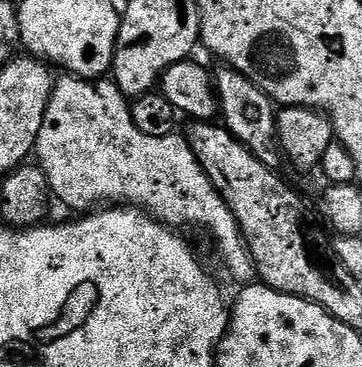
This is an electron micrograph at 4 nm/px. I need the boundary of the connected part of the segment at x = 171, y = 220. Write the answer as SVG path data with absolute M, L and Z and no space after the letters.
M65 74L55 80L41 128L36 137L35 162L46 173L53 196L61 199L72 213L88 213L101 205L127 205L137 208L166 227L180 229L183 223L197 223L205 227L220 242L220 251L228 258L228 271L239 285L257 282L256 267L250 257L250 249L244 243L236 218L224 203L224 199L206 177L202 165L192 152L187 138L177 133L170 137L150 137L142 133L132 120L129 100L111 78L82 79L79 75Z

